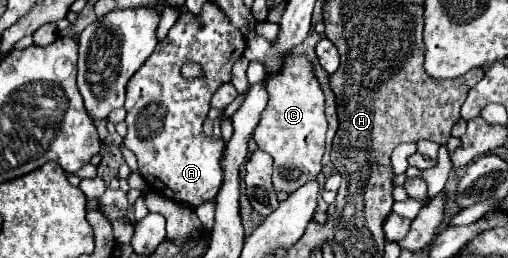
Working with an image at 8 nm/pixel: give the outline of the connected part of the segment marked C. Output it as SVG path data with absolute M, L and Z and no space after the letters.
M288 56L282 70L268 80L268 94L270 100L262 112L254 140L258 148L268 152L274 160L276 192L290 194L320 174L324 136L328 128L324 116L324 94L306 56Z

